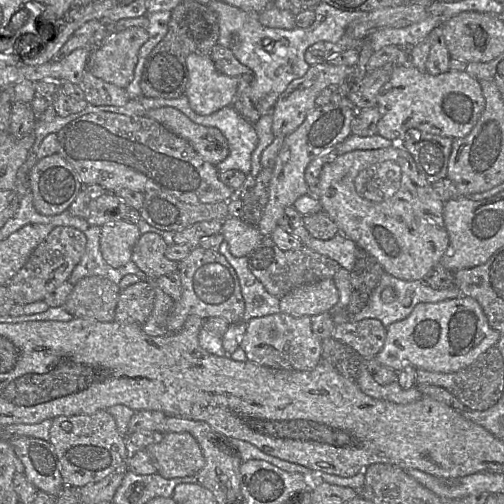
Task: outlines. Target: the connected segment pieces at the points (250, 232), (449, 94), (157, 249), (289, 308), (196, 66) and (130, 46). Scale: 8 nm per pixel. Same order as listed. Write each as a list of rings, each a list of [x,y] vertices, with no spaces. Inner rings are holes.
[[[232,217],[223,221],[221,233],[235,257],[246,257],[264,239],[257,226]]]
[[[409,64],[394,67],[390,79],[377,93],[376,107],[381,115],[378,134],[400,145],[408,130],[452,139],[465,137],[481,116],[485,100],[479,81],[465,71],[431,75]]]
[[[155,233],[142,234],[137,241],[132,261],[149,280],[156,281],[159,277],[178,270],[178,263],[166,257],[168,244]]]
[[[333,278],[299,286],[279,301],[280,310],[293,317],[330,313],[339,301]]]
[[[189,54],[186,66],[188,81],[185,95],[197,114],[210,115],[234,103],[239,77],[220,73],[210,54]]]
[[[143,27],[110,30],[90,54],[87,70],[105,82],[126,89],[133,78],[139,49],[148,37]]]

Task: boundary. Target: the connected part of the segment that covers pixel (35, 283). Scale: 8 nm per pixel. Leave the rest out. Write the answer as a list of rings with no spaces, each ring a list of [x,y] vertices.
[[[69,226],[54,227],[47,238],[37,246],[23,268],[8,284],[8,289],[16,304],[28,305],[42,301],[48,293],[68,281],[84,256],[86,247],[86,235],[80,230]]]

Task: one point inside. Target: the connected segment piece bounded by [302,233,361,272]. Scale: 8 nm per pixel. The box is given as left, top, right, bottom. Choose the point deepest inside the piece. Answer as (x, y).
(341, 249)

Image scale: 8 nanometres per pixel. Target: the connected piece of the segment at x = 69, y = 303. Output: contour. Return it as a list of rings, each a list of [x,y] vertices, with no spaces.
[[[89,276],[74,285],[64,306],[74,318],[112,322],[120,292],[118,284],[100,276]]]

